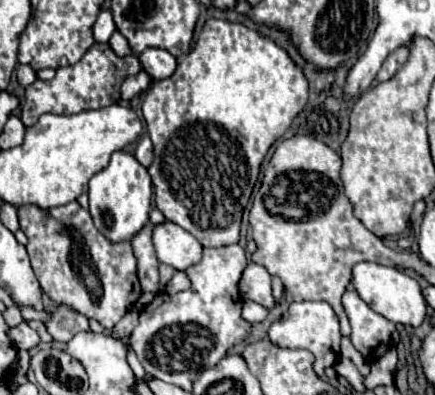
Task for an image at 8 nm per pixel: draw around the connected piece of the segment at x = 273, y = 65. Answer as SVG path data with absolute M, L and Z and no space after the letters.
M208 19L202 33L200 33L200 37L198 37L198 41L196 41L196 45L194 45L194 49L180 61L174 75L168 77L168 79L156 81L152 85L152 89L146 91L146 107L144 107L144 101L142 101L142 113L144 113L146 125L148 125L148 133L152 137L152 143L154 143L154 163L148 167L148 173L150 173L152 185L154 185L156 207L164 213L164 217L168 221L180 225L182 229L186 229L188 233L198 237L202 247L226 247L226 245L238 243L242 211L248 205L254 183L258 181L260 163L266 157L272 143L286 133L286 129L292 125L292 119L304 109L306 101L308 101L308 81L284 49L280 49L274 41L262 37L260 33L250 31L242 23L230 23L230 21L224 21L224 19Z

